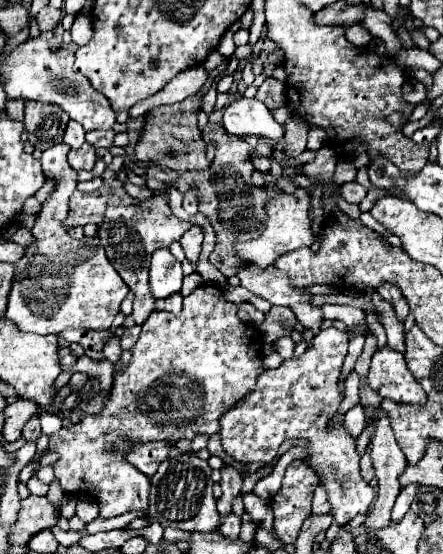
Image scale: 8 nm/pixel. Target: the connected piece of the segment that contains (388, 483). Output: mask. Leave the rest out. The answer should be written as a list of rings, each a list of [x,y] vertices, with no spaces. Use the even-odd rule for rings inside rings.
[[[378,409],[372,415],[372,421],[376,421],[376,433],[370,439],[370,457],[372,457],[372,463],[374,463],[374,469],[376,469],[376,477],[378,477],[378,495],[376,495],[376,505],[374,505],[372,513],[368,513],[364,525],[368,529],[380,529],[380,527],[386,527],[390,523],[390,511],[392,511],[392,505],[394,505],[398,493],[400,493],[398,475],[406,467],[406,457],[404,457],[404,453],[400,451],[400,447],[398,447],[398,443],[394,439],[388,415],[382,409]]]

